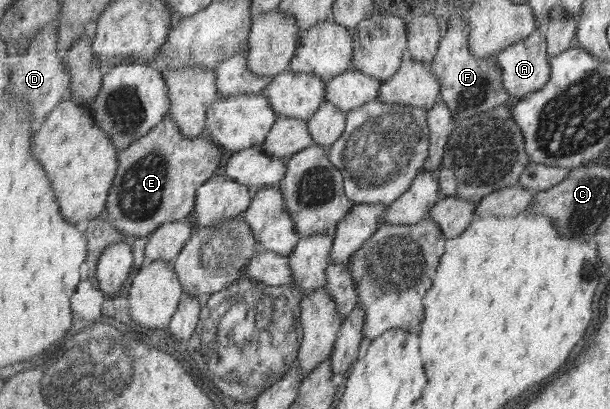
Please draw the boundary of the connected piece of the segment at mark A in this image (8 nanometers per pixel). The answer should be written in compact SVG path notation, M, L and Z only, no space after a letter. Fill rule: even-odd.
M540 31L532 32L526 39L511 45L497 54L500 69L502 69L502 83L508 89L511 102L515 103L524 98L528 93L540 91L552 77L552 58L548 53L546 35Z

